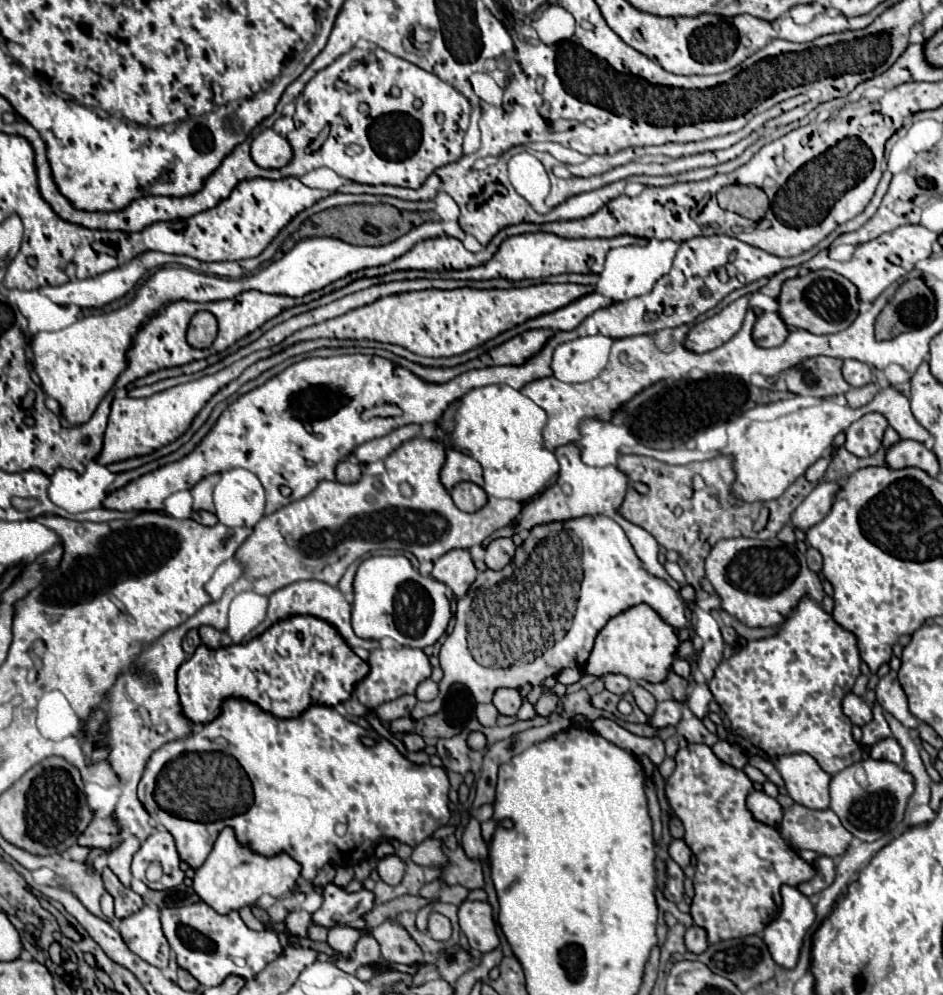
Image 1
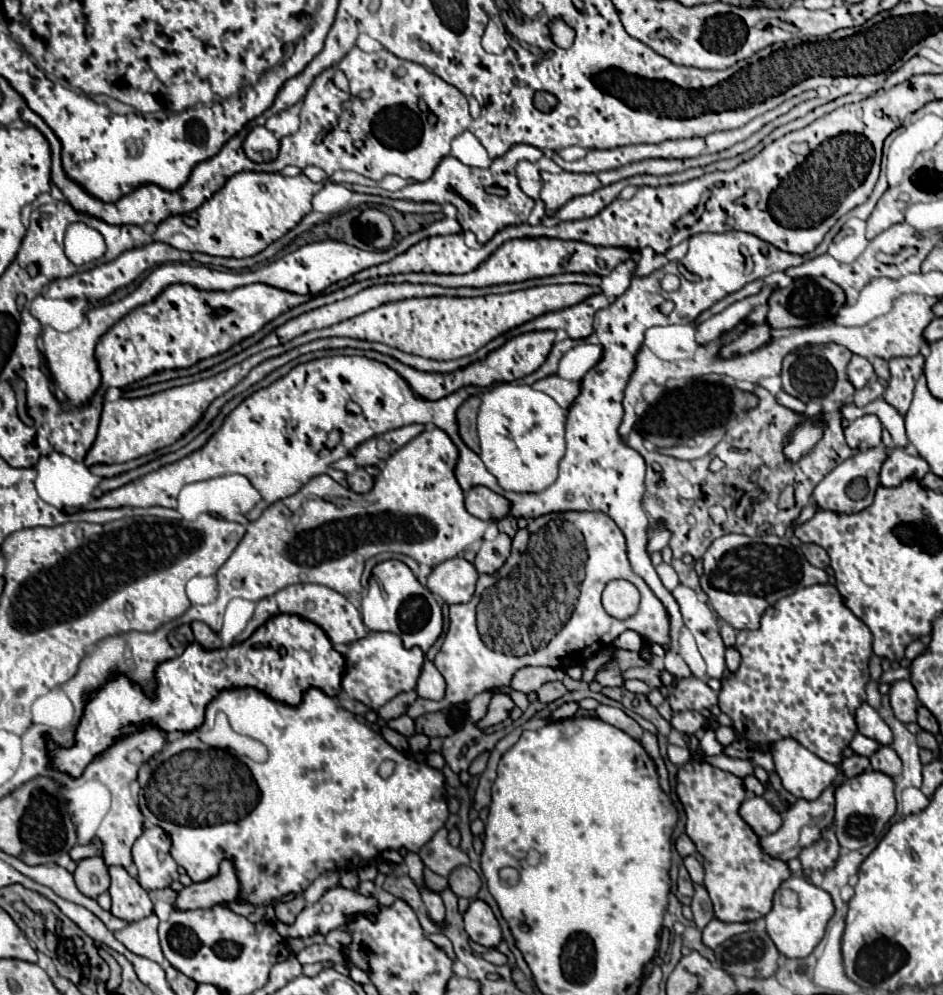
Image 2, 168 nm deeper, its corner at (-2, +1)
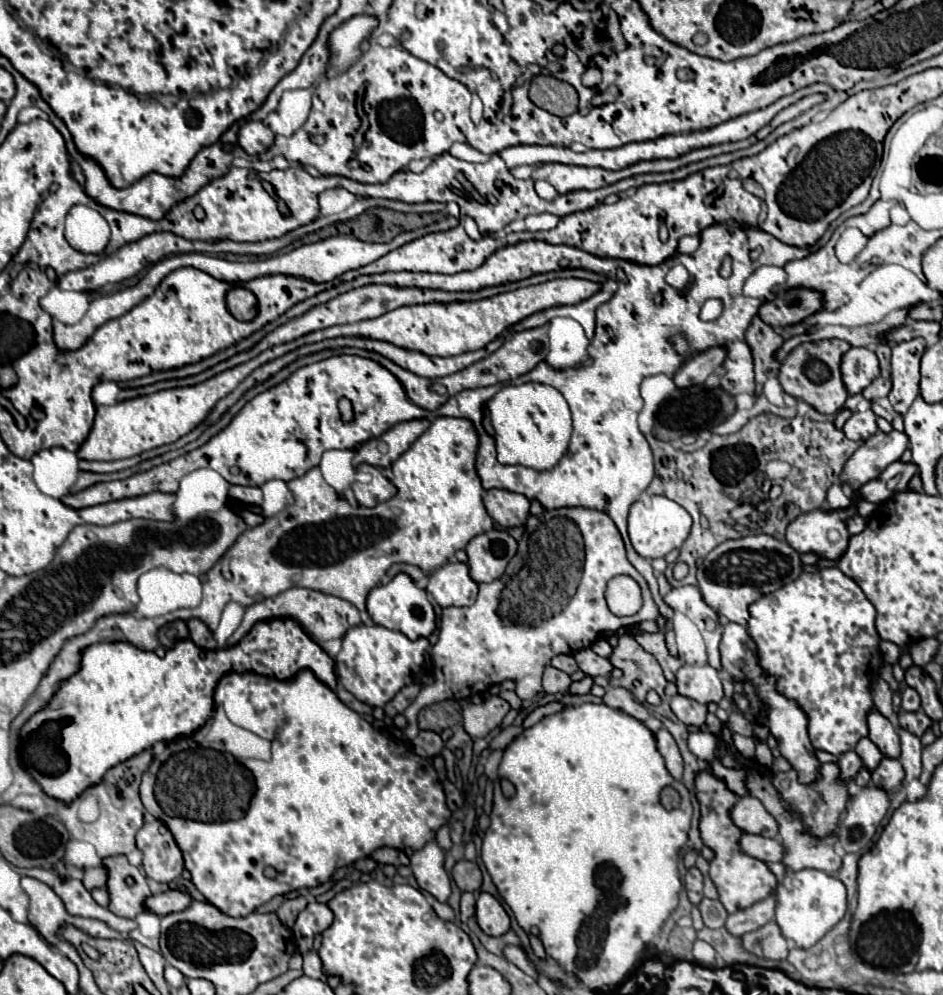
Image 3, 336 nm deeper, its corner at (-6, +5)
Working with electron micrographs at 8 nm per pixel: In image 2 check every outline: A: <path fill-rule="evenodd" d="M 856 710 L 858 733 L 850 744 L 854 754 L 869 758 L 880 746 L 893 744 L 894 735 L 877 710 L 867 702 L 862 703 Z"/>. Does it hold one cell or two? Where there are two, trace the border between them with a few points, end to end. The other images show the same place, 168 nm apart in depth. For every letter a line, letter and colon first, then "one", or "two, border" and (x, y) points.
A: two, border (858, 732), (872, 738), (879, 746)

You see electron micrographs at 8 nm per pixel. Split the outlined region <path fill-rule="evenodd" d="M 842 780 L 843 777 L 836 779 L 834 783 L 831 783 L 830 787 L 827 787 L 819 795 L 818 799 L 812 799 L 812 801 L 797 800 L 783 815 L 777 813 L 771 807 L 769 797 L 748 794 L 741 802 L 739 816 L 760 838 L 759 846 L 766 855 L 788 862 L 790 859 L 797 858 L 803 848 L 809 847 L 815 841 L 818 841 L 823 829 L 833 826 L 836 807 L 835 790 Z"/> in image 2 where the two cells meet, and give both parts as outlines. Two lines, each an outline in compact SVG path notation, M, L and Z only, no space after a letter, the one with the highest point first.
M843 777L836 779L834 783L831 783L830 787L827 787L827 789L819 795L818 799L812 799L812 801L799 799L790 806L782 816L783 824L781 824L781 828L779 828L776 833L760 838L759 846L761 846L763 852L775 859L788 862L790 859L797 858L803 848L809 847L815 843L815 841L818 841L823 829L834 824L836 807L835 790L842 780Z
M748 794L741 802L739 816L759 838L776 833L783 824L783 815L771 807L767 796Z

